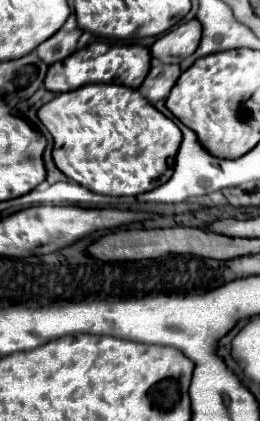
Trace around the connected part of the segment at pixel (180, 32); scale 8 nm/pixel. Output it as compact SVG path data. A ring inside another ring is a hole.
M192 19L184 25L178 25L164 33L152 47L152 57L160 59L162 63L180 63L190 57L202 37L202 25L198 19Z

